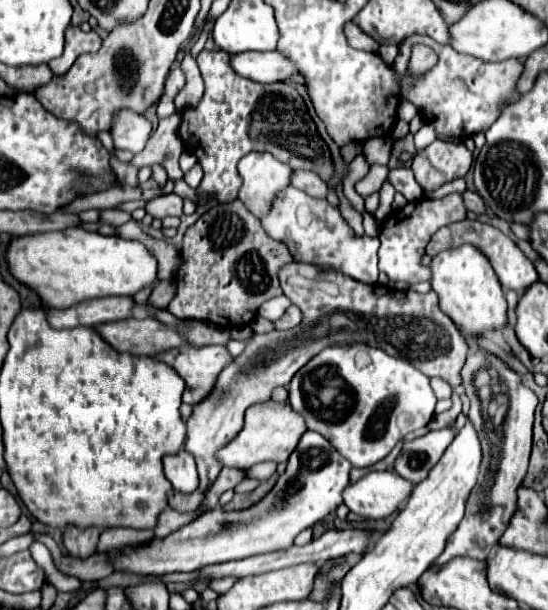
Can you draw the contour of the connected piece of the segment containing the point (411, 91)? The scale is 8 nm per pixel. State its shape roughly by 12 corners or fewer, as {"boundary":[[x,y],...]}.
{"boundary":[[425,35],[399,45],[405,75],[415,43],[439,63],[403,79],[403,95],[437,133],[487,131],[519,99],[517,59],[487,63]]}

